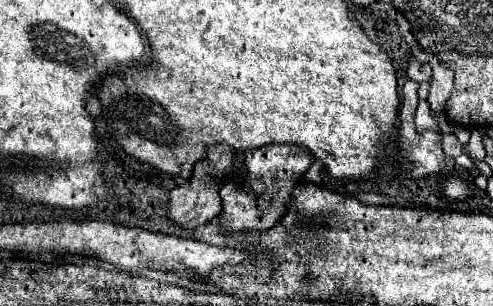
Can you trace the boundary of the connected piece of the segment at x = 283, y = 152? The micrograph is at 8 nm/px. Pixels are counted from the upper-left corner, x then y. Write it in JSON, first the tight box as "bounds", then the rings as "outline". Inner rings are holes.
{"bounds":[220,144,314,232],"outline":[[[268,144],[256,150],[244,152],[244,162],[250,172],[250,188],[257,196],[236,190],[232,184],[224,184],[220,190],[222,196],[222,214],[220,230],[222,232],[244,232],[244,230],[268,230],[272,228],[286,212],[290,197],[304,172],[314,162],[312,154],[296,144]]]}

